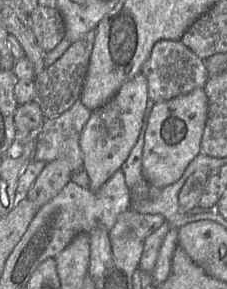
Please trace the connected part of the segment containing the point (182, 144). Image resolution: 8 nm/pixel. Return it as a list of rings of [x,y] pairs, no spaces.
[[[204,88],[188,94],[156,102],[149,115],[142,154],[142,175],[154,187],[175,183],[190,162],[201,151],[201,140],[208,116],[208,98]]]

